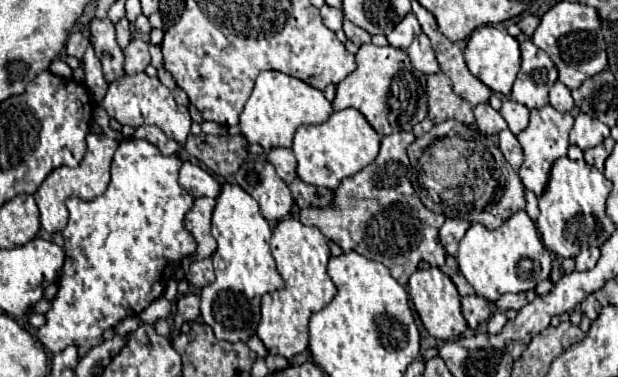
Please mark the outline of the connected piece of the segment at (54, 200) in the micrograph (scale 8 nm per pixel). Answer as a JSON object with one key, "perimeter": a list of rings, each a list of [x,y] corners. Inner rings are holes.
{"perimeter":[[[90,132],[86,136],[86,144],[88,144],[88,150],[86,150],[86,156],[84,156],[82,164],[78,164],[76,168],[60,166],[60,168],[52,170],[46,176],[46,180],[42,182],[42,186],[36,190],[36,194],[34,194],[38,210],[40,210],[40,224],[50,234],[52,232],[62,232],[64,226],[66,226],[66,222],[68,222],[68,210],[64,206],[66,198],[70,198],[74,194],[76,198],[92,200],[92,198],[104,194],[104,190],[108,188],[108,182],[110,182],[110,164],[112,164],[114,152],[118,148],[118,140]]]}

